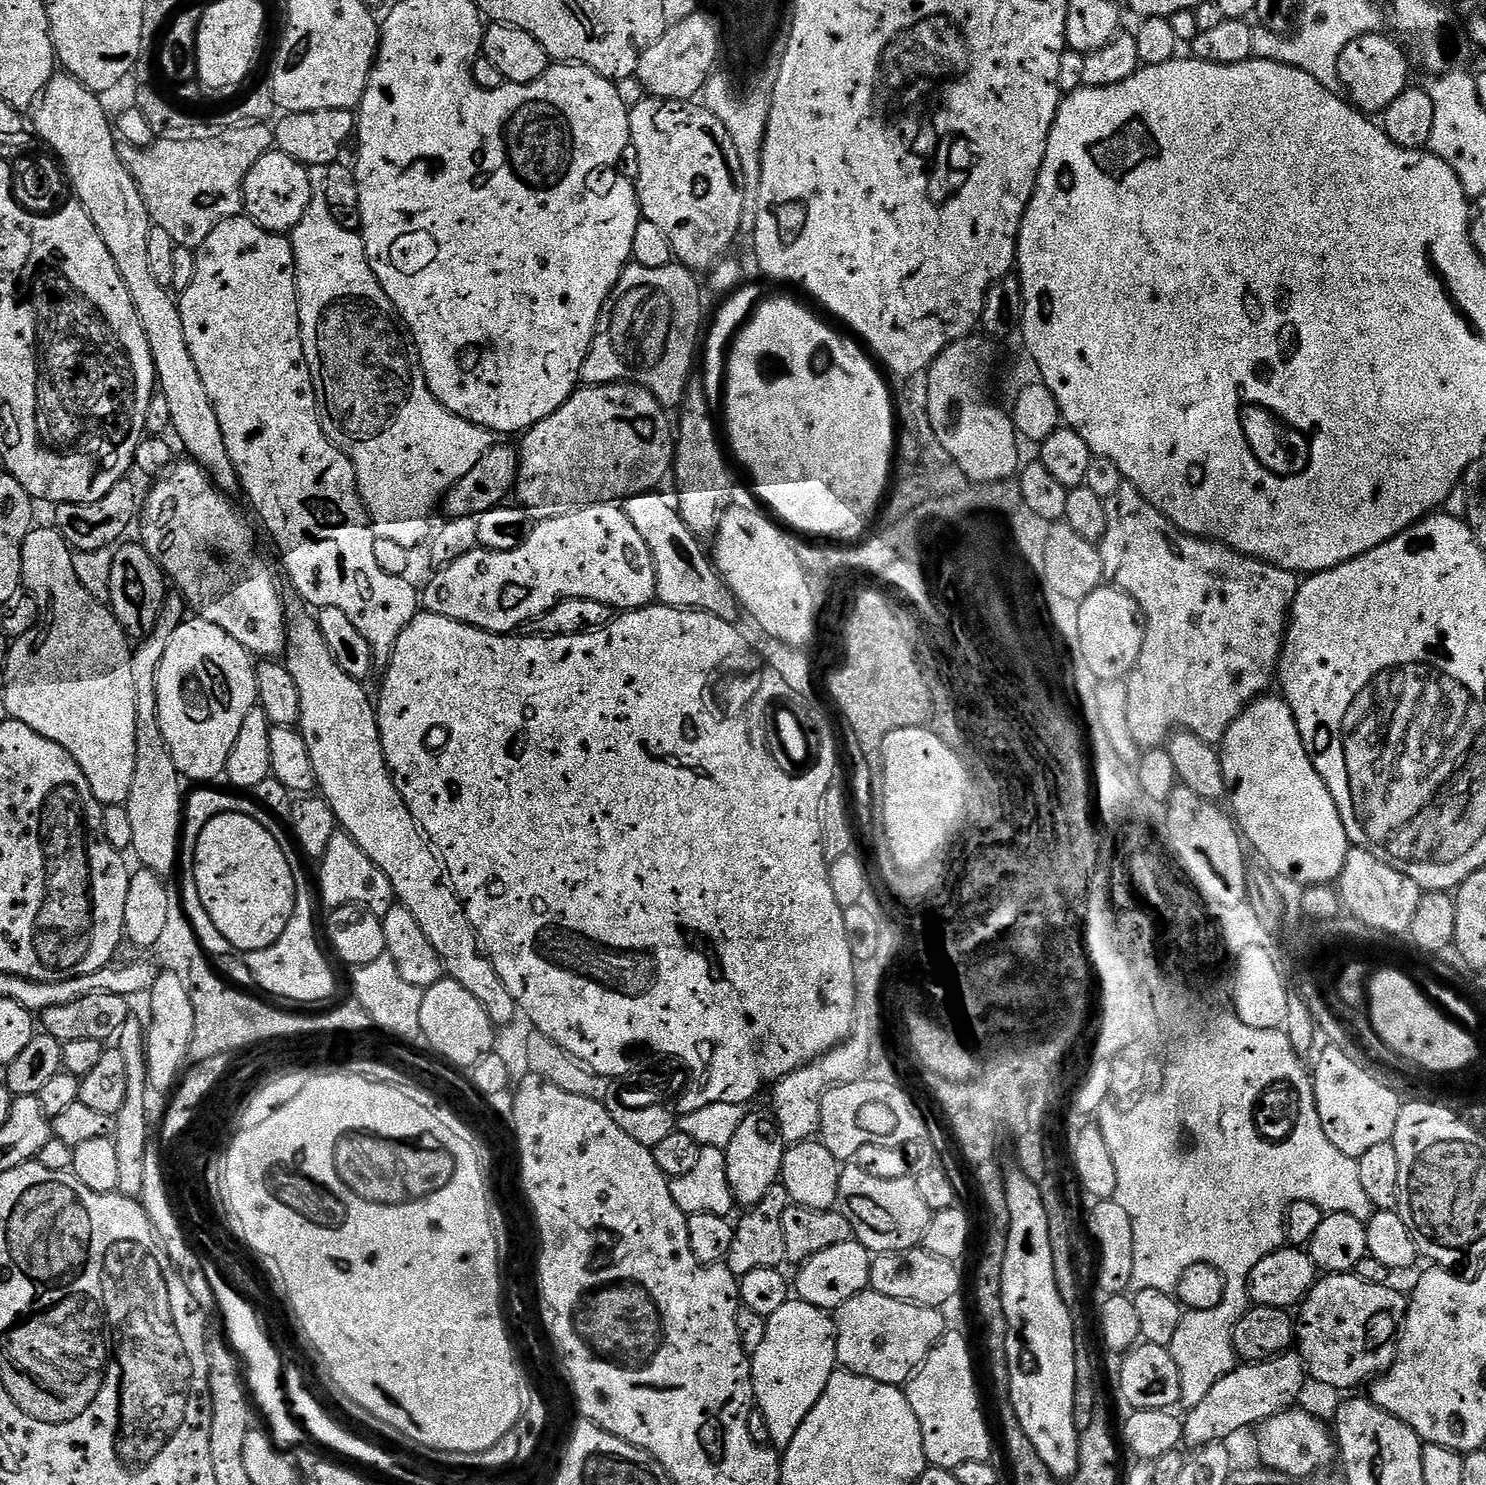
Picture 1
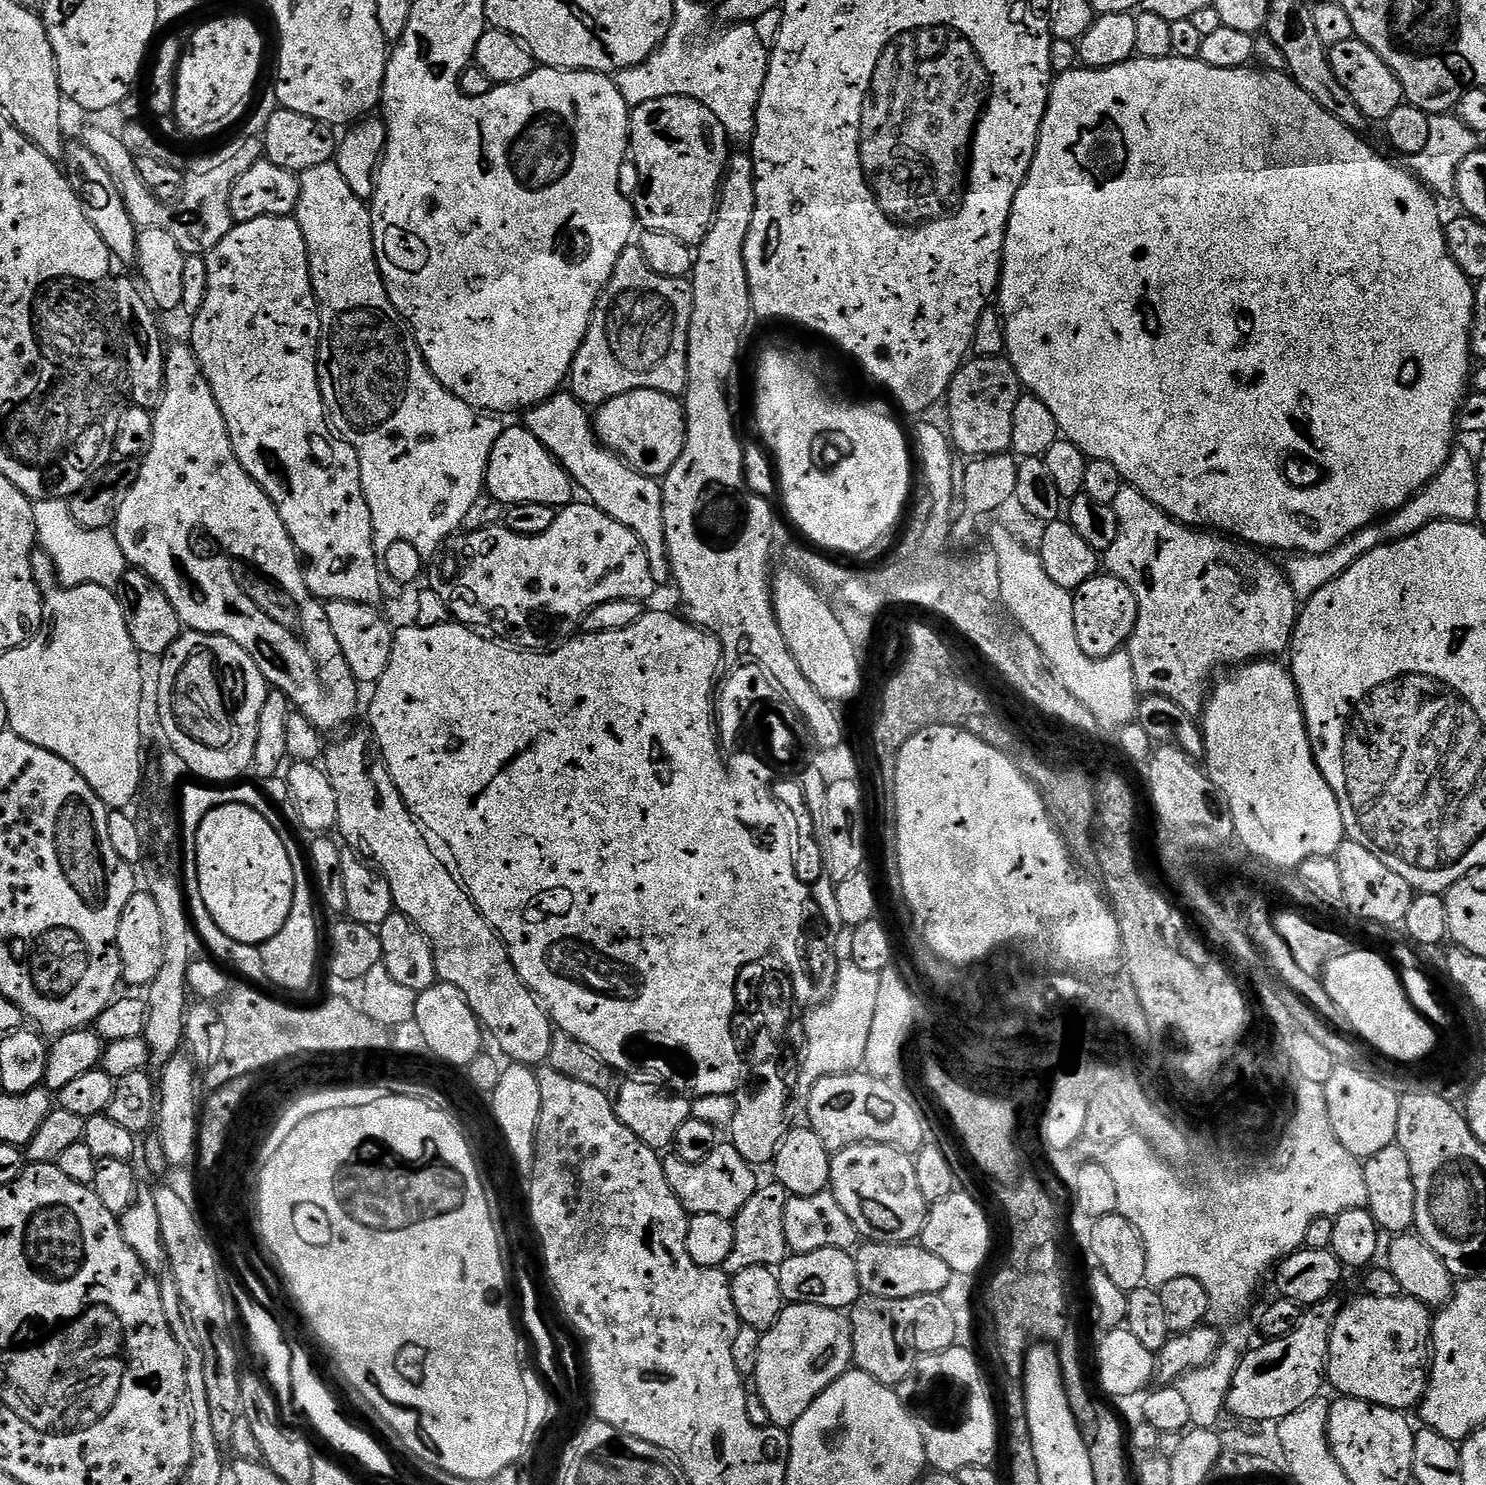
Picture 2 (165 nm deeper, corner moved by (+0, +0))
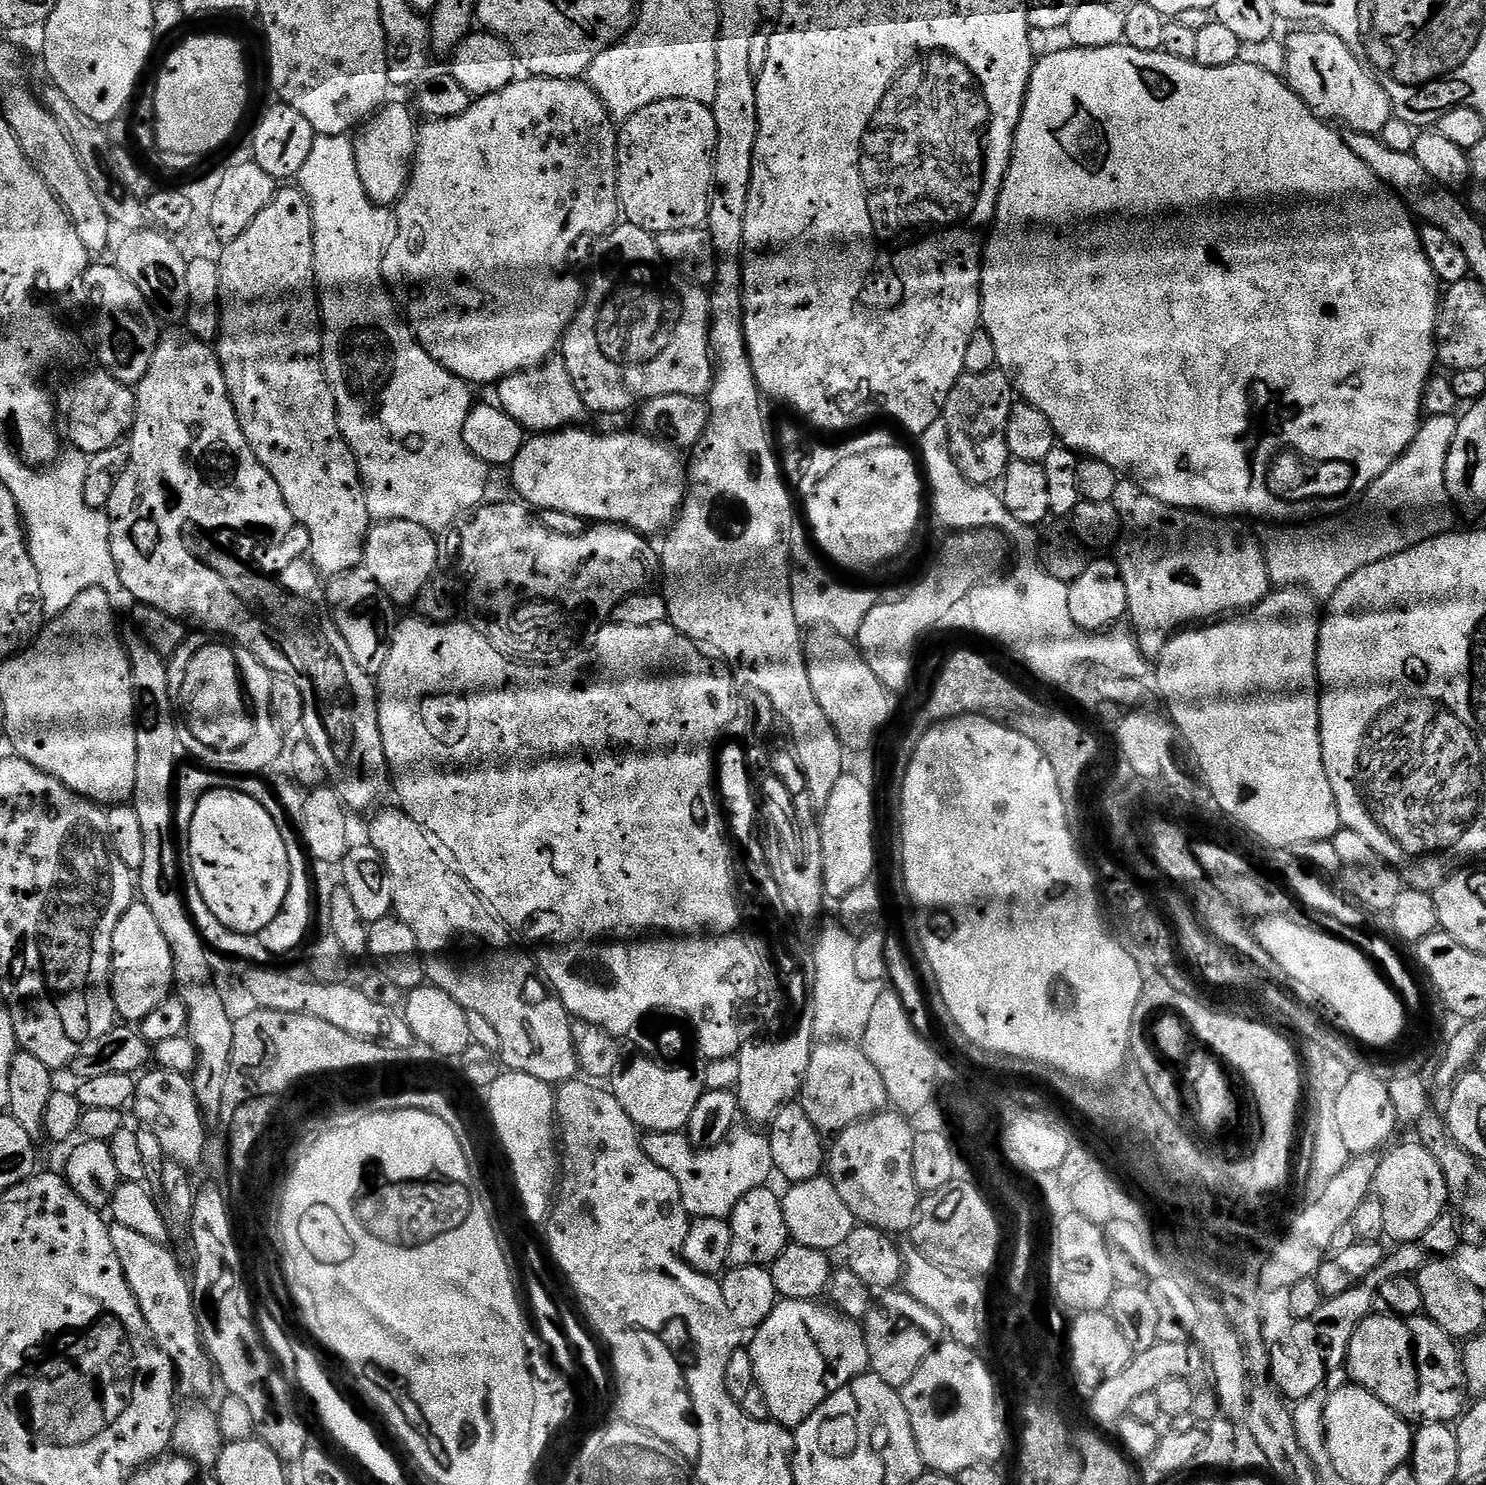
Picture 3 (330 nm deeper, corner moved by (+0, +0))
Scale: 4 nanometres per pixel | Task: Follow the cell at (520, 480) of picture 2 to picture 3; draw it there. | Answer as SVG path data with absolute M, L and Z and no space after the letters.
M573 426L525 439L520 453L510 465L512 484L521 496L517 497L536 510L562 510L562 514L581 516L589 522L619 524L645 538L652 538L655 532L667 533L676 523L685 497L689 494L686 464L683 459L680 461L676 457L677 449L663 439L649 436L640 430L612 432L609 436L603 436L600 432L587 432L586 429L584 426Z

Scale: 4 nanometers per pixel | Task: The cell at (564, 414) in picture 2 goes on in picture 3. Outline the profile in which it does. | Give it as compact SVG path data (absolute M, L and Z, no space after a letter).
M549 358L539 368L506 377L495 385L494 392L500 399L496 400L501 411L520 424L528 434L558 432L580 426L585 423L584 416L589 415L588 408L570 378L570 370L566 370L564 361L560 358Z

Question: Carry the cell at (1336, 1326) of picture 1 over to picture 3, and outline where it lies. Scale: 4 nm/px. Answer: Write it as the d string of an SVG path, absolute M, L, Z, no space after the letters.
M1373 1314L1367 1316L1356 1327L1348 1343L1347 1372L1347 1379L1351 1383L1365 1388L1367 1392L1374 1394L1374 1398L1386 1402L1386 1406L1390 1406L1390 1410L1394 1410L1394 1414L1398 1414L1413 1426L1451 1425L1460 1419L1466 1408L1466 1403L1464 1404L1466 1381L1461 1349L1458 1347L1457 1341L1446 1335L1426 1314L1418 1316Z

